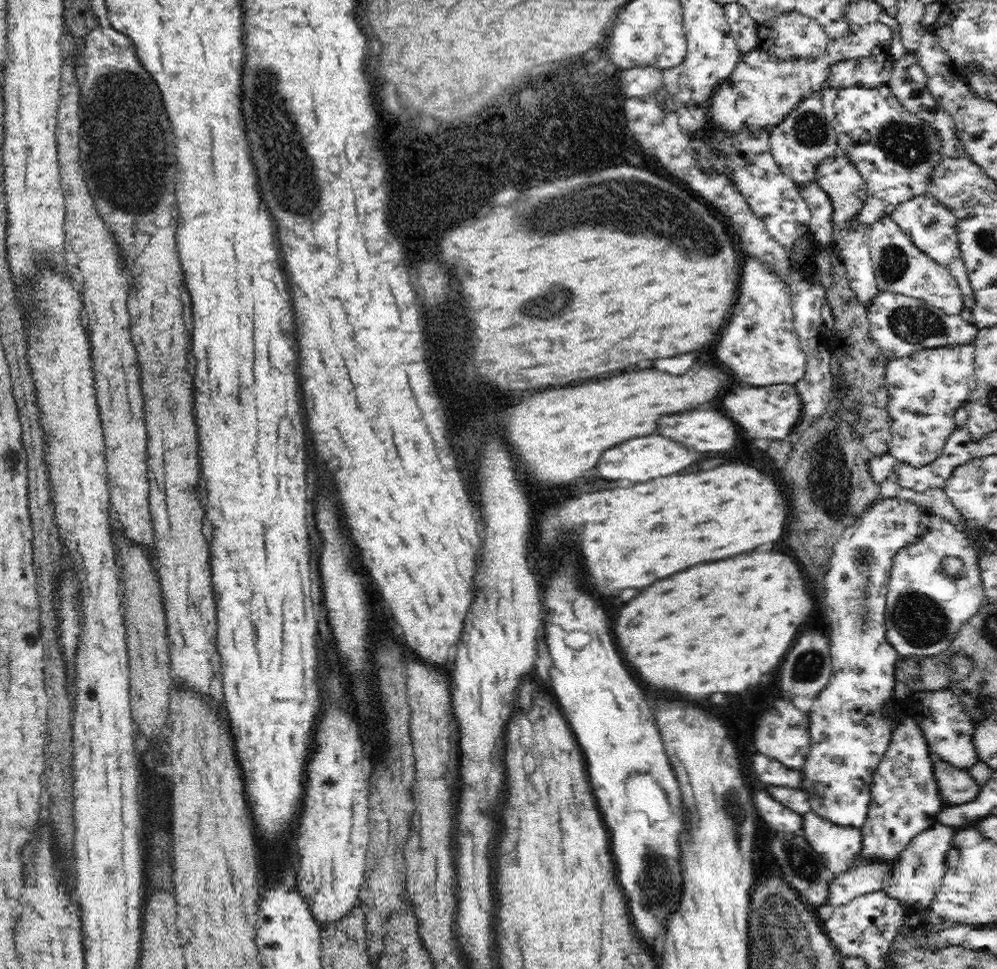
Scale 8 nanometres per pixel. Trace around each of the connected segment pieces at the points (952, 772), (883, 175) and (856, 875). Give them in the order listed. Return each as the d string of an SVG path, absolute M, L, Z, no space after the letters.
M934 757L934 777L944 802L961 805L974 801L981 786L976 783L968 770L956 768Z
M824 86L821 90L823 113L836 130L837 150L846 155L858 169L866 183L867 195L861 209L851 218L855 224L869 226L880 218L888 217L898 204L926 193L931 170L939 163L942 140L937 130L925 120L908 112L890 87L834 87Z
M857 859L856 865L841 872L828 886L828 905L839 907L853 898L884 888L884 882L892 876L892 864L876 860Z

